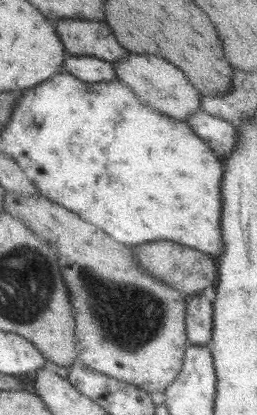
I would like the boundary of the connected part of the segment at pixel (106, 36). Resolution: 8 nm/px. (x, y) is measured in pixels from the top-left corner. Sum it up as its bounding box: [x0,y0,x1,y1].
[56,19,129,62]

